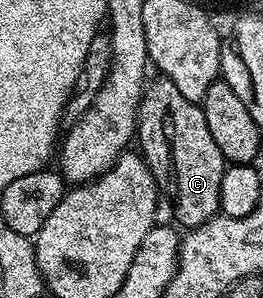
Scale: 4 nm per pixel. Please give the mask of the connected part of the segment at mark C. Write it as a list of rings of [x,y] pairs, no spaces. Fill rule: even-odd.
[[[161,76],[155,79],[147,81],[142,91],[136,146],[138,142],[137,149],[158,181],[159,191],[170,197],[173,221],[189,231],[219,213],[220,180],[224,180],[228,163],[216,140],[212,140],[212,132],[208,132],[208,120],[204,120],[201,105],[184,100],[172,80]]]

